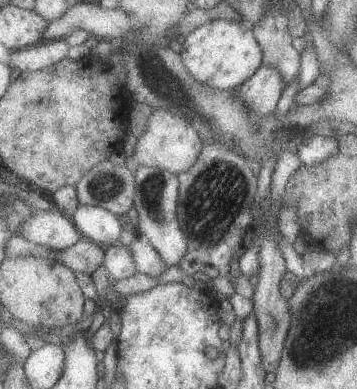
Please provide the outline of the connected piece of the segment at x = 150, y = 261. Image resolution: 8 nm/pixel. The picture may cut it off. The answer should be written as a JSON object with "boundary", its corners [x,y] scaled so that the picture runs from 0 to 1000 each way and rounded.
{"boundary":[[[384,599],[381,614],[359,630],[359,643],[375,658],[375,674],[381,674],[389,702],[443,712],[476,689],[465,679],[465,668],[448,663],[448,648],[434,632],[426,632],[426,622],[415,617],[412,607]]]}

